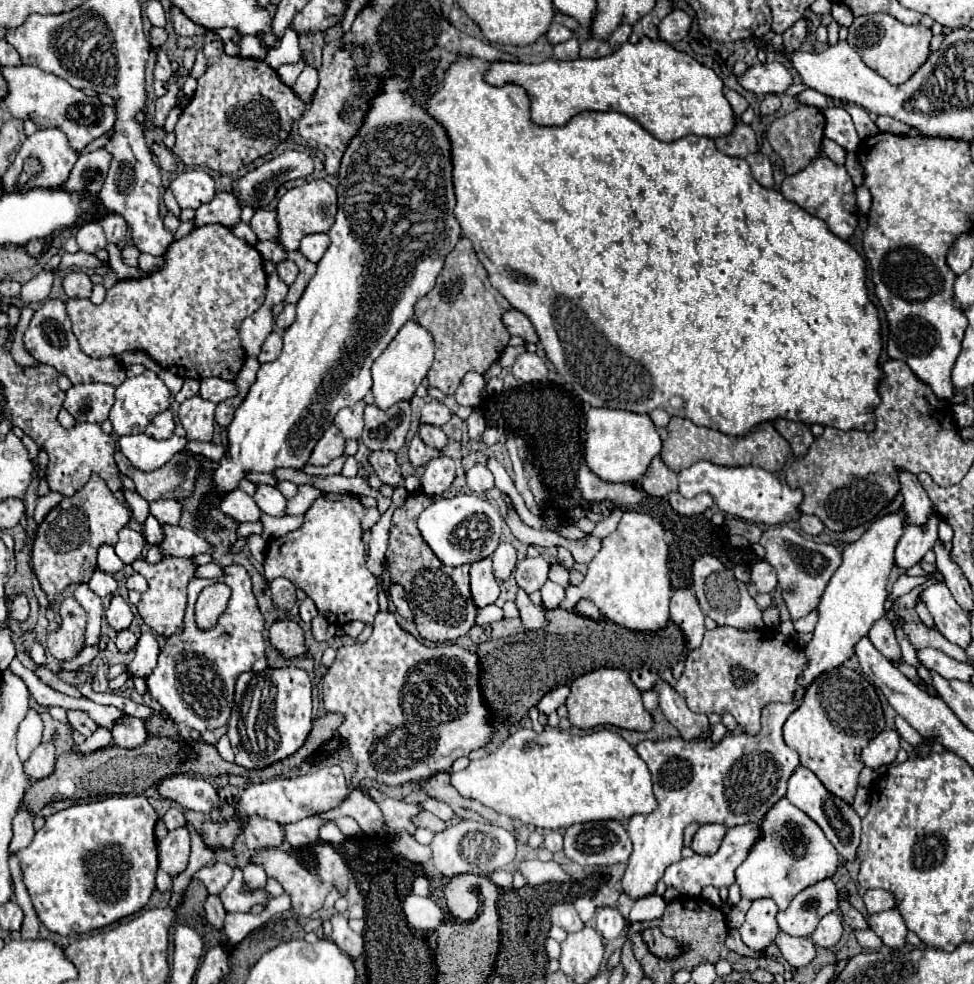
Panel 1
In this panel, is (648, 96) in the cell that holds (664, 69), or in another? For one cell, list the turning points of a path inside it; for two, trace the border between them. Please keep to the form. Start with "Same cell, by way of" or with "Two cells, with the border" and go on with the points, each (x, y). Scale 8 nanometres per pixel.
Same cell, by way of (671, 72), (652, 98)

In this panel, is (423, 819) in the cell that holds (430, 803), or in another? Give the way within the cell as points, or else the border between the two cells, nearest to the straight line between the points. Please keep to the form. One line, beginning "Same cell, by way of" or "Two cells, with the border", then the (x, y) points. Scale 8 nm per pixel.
Two cells, with the border (420, 809), (431, 812), (431, 814), (434, 814), (446, 823), (451, 821), (454, 815)

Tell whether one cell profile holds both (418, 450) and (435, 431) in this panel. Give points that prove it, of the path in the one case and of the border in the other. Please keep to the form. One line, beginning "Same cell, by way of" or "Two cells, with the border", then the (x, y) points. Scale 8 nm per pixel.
Two cells, with the border (418, 435), (419, 438), (421, 438), (421, 440), (423, 440), (423, 442), (427, 444), (427, 446), (431, 446), (431, 448), (436, 448), (441, 451)

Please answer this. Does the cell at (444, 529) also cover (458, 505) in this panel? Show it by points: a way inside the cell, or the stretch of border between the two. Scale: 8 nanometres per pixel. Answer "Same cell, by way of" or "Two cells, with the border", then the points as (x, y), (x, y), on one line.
Same cell, by way of (445, 513)

